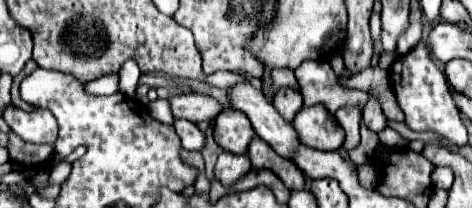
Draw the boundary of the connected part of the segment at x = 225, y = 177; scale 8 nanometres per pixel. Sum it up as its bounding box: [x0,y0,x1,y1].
[215,153,251,189]

